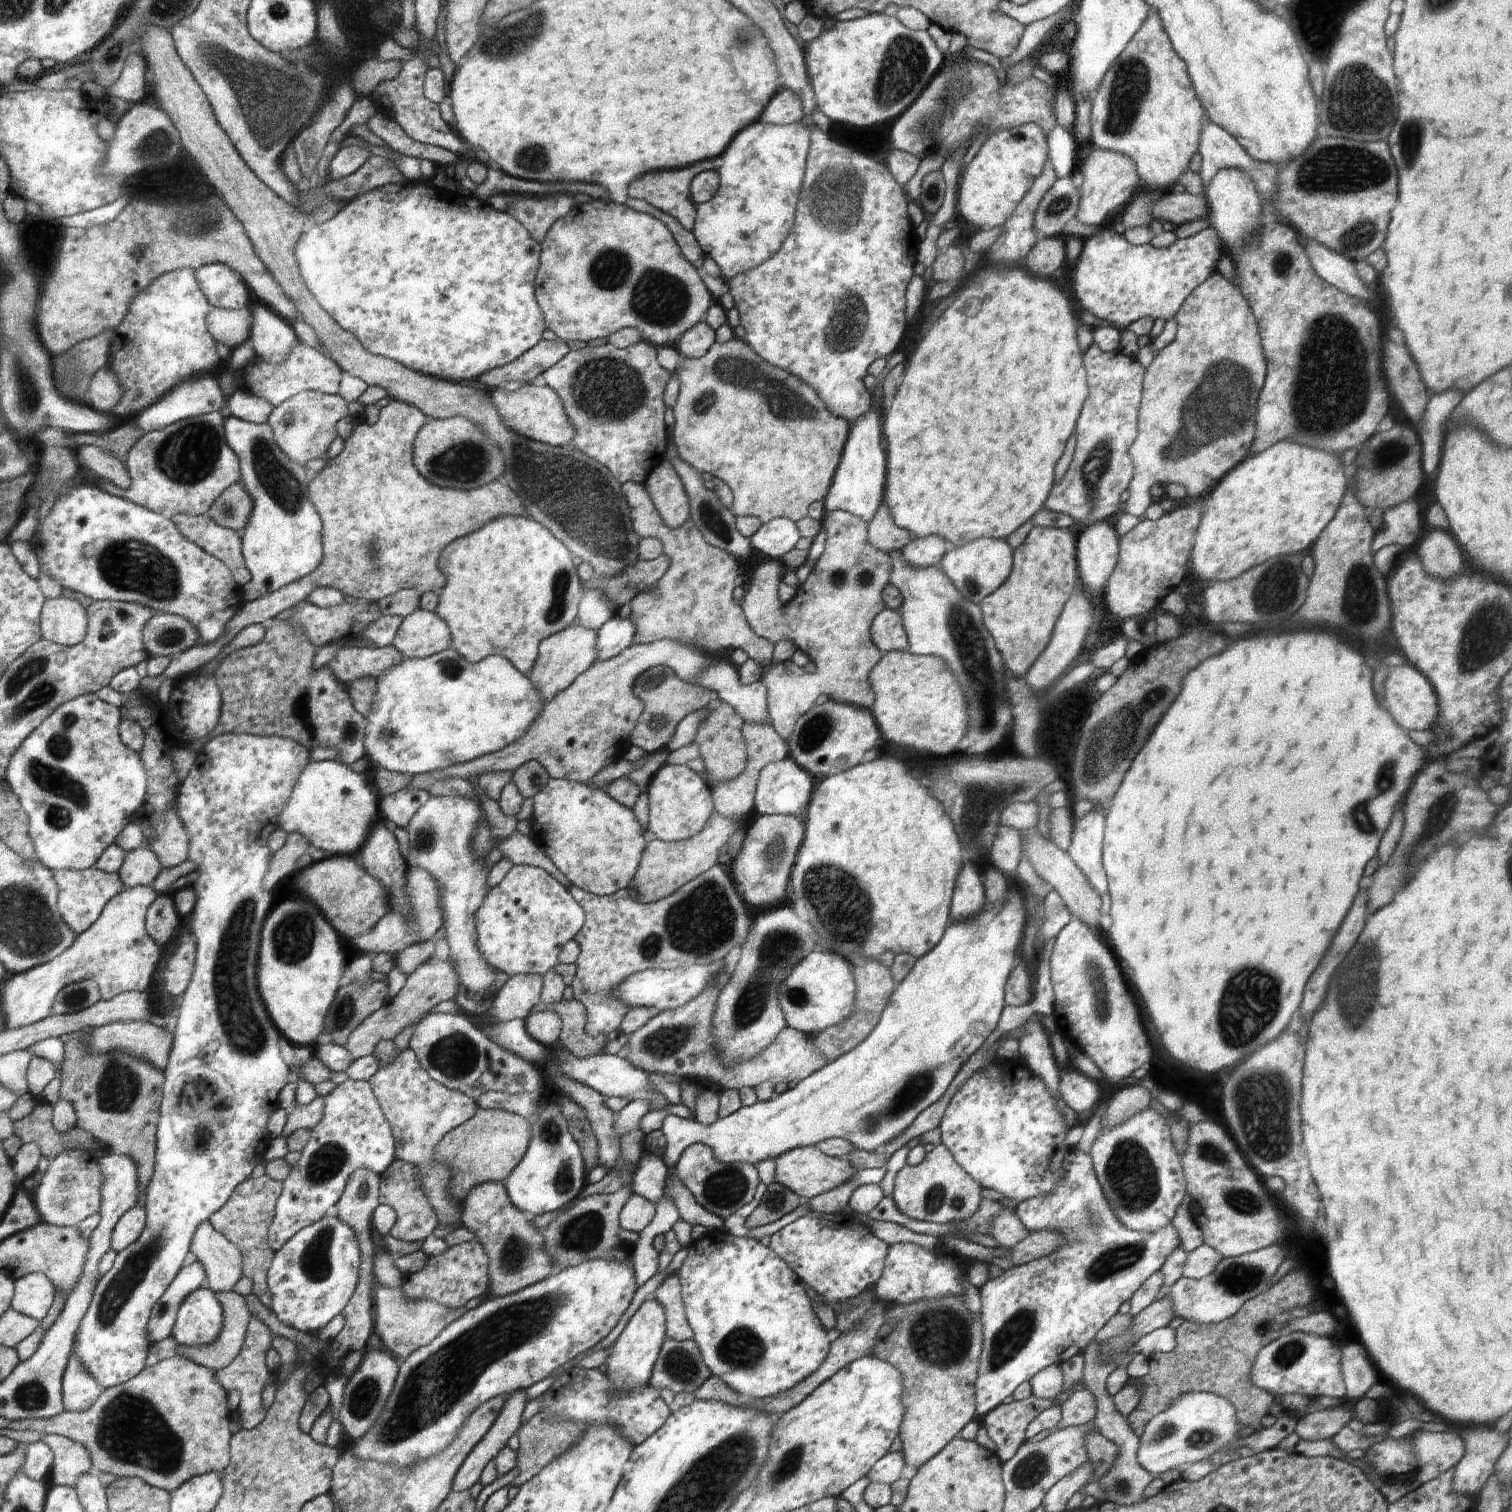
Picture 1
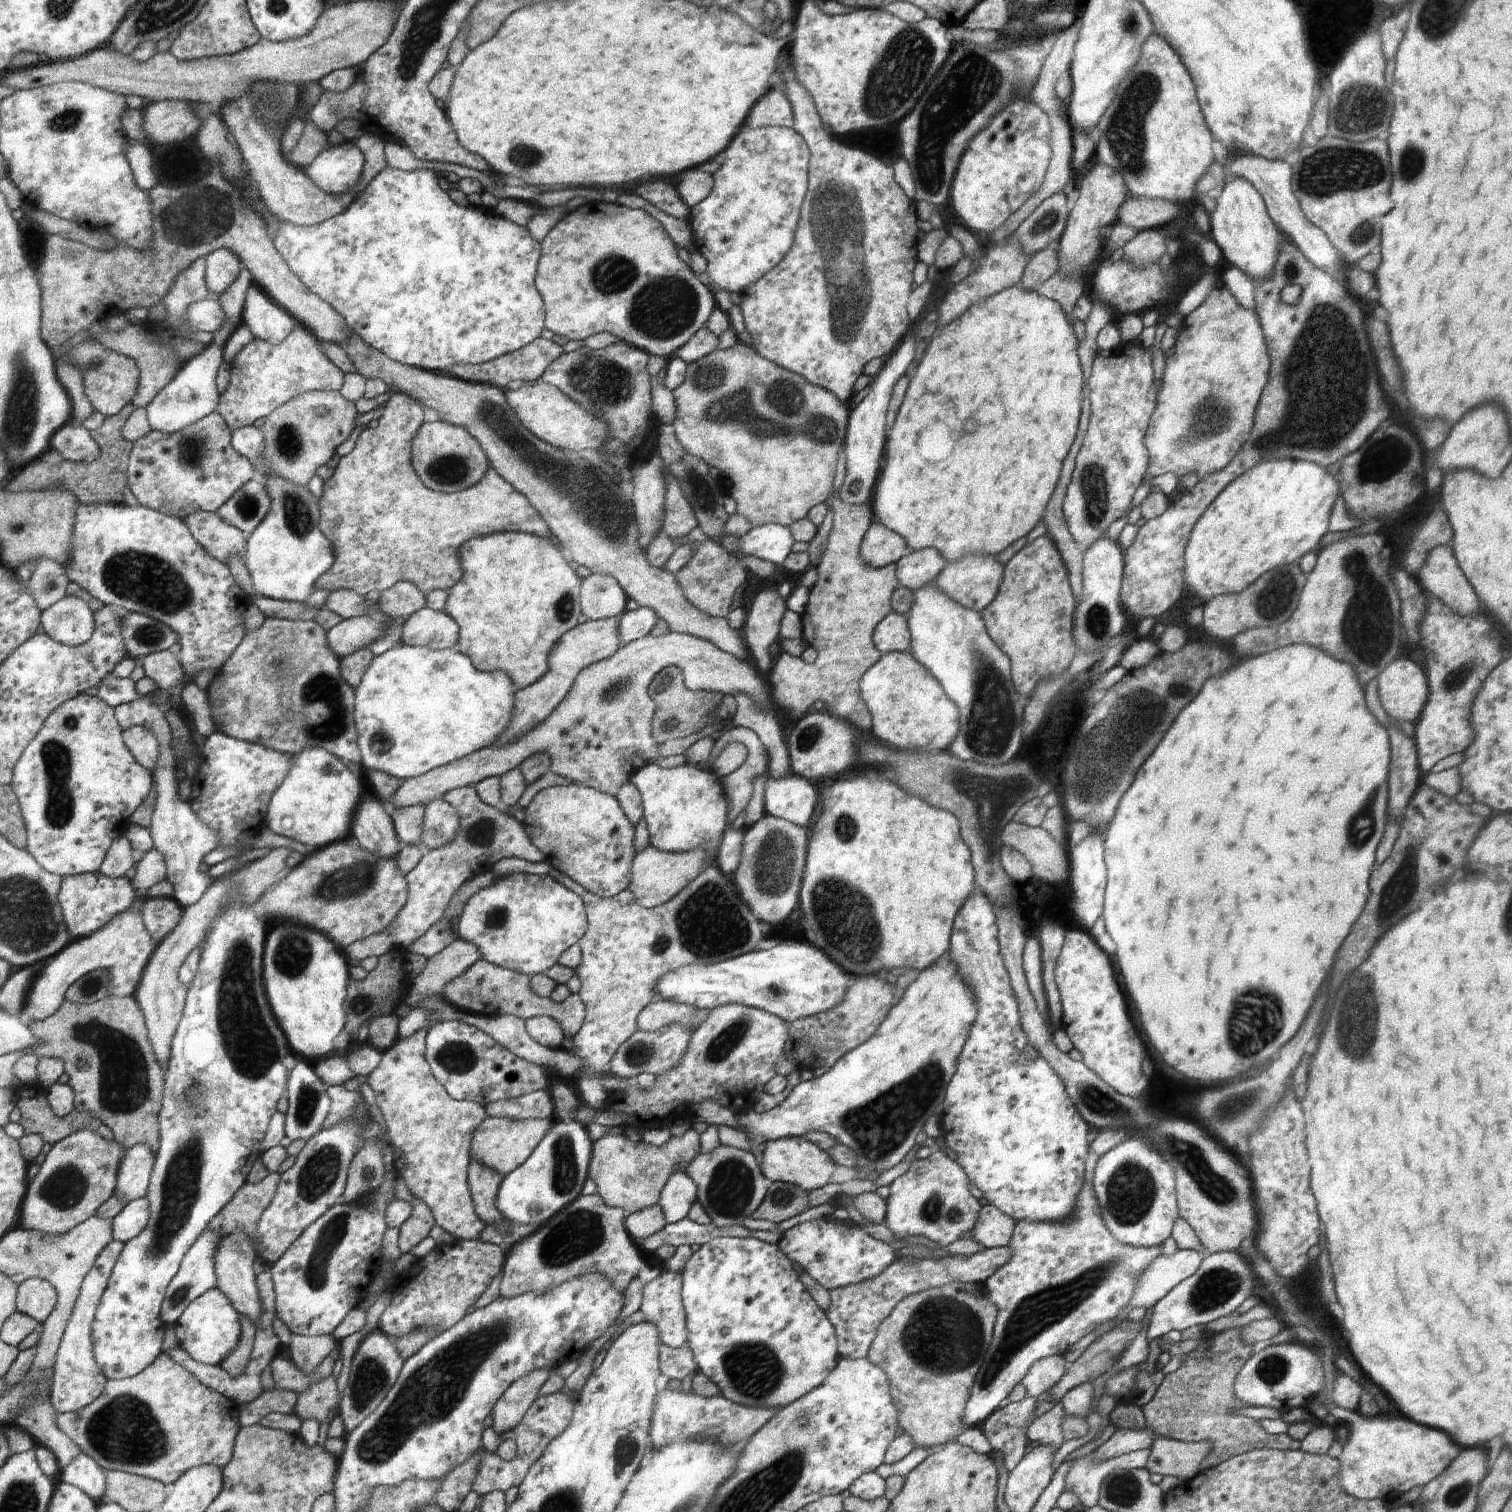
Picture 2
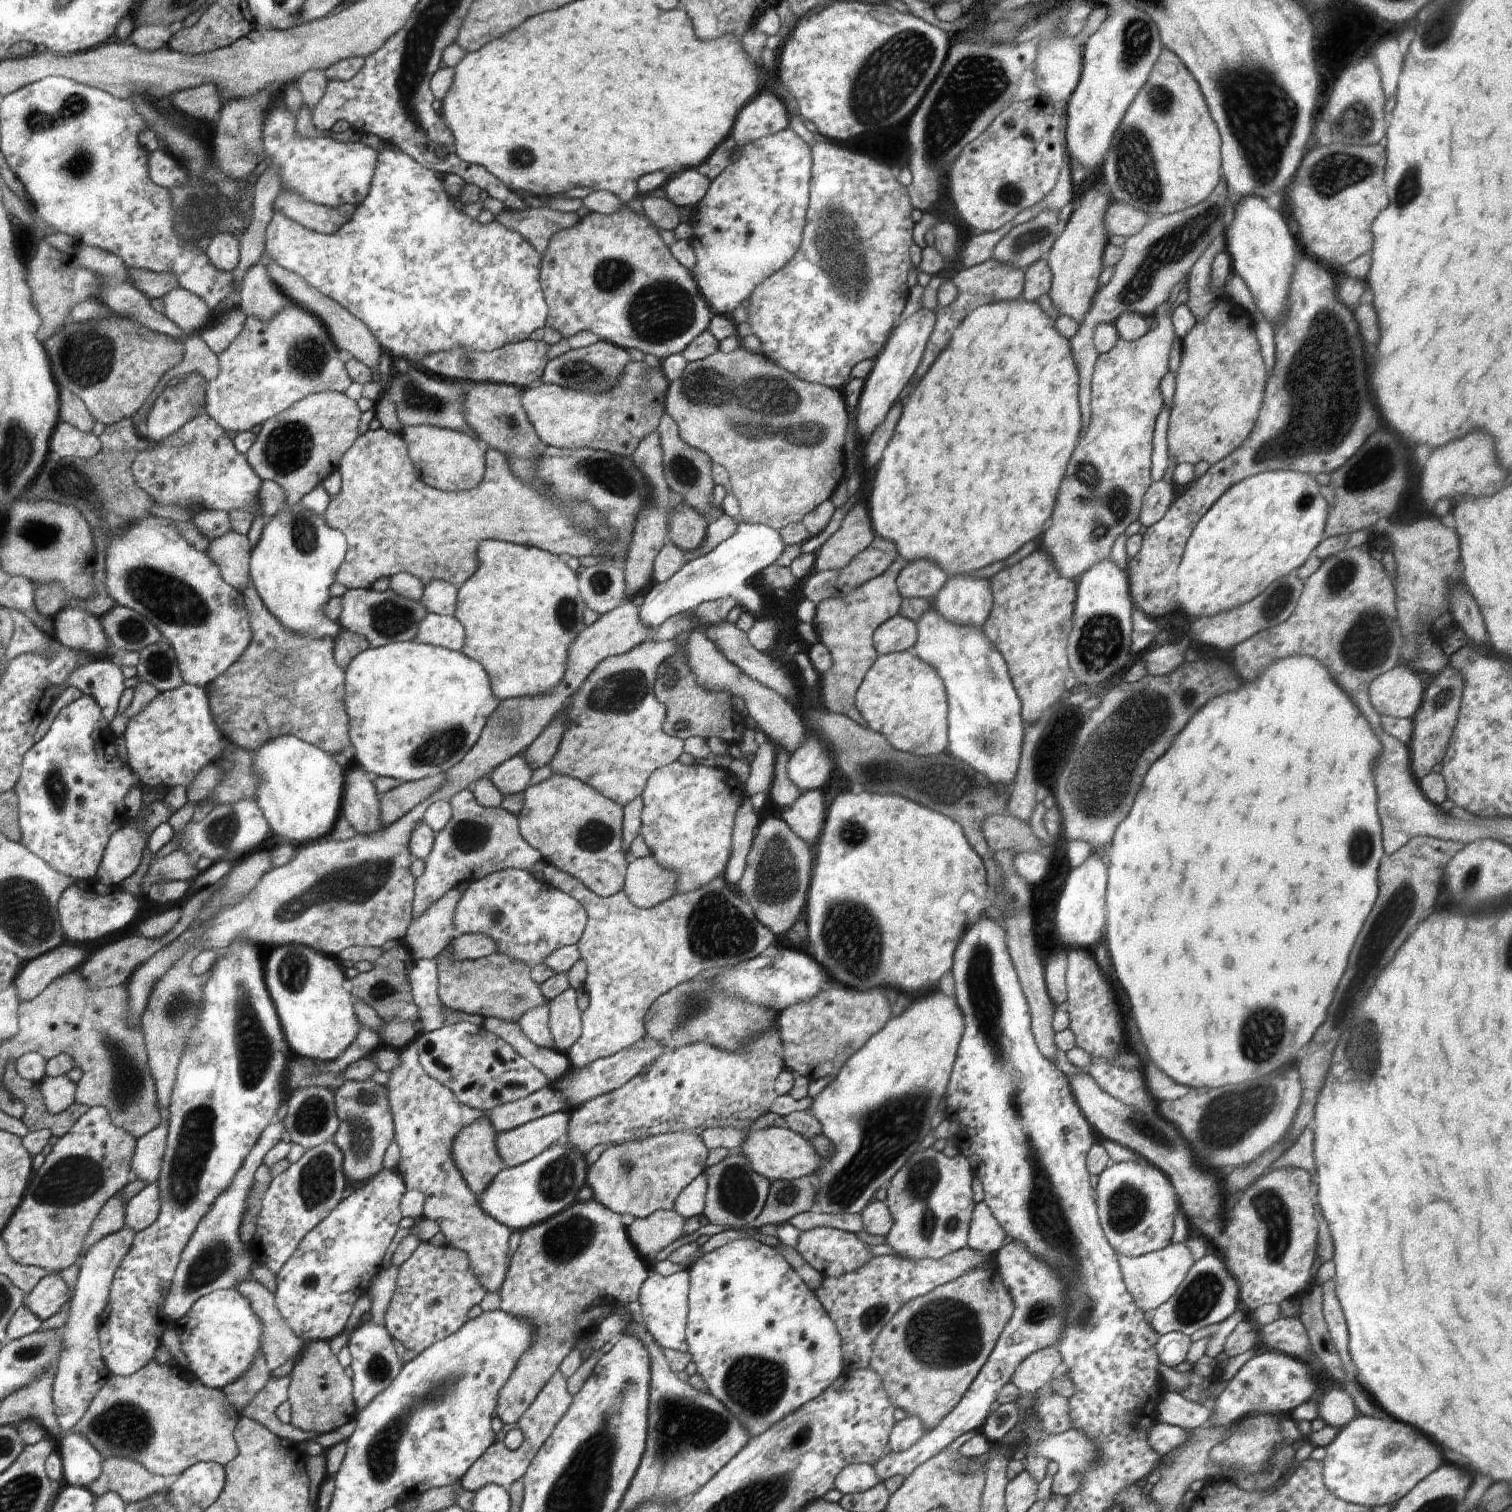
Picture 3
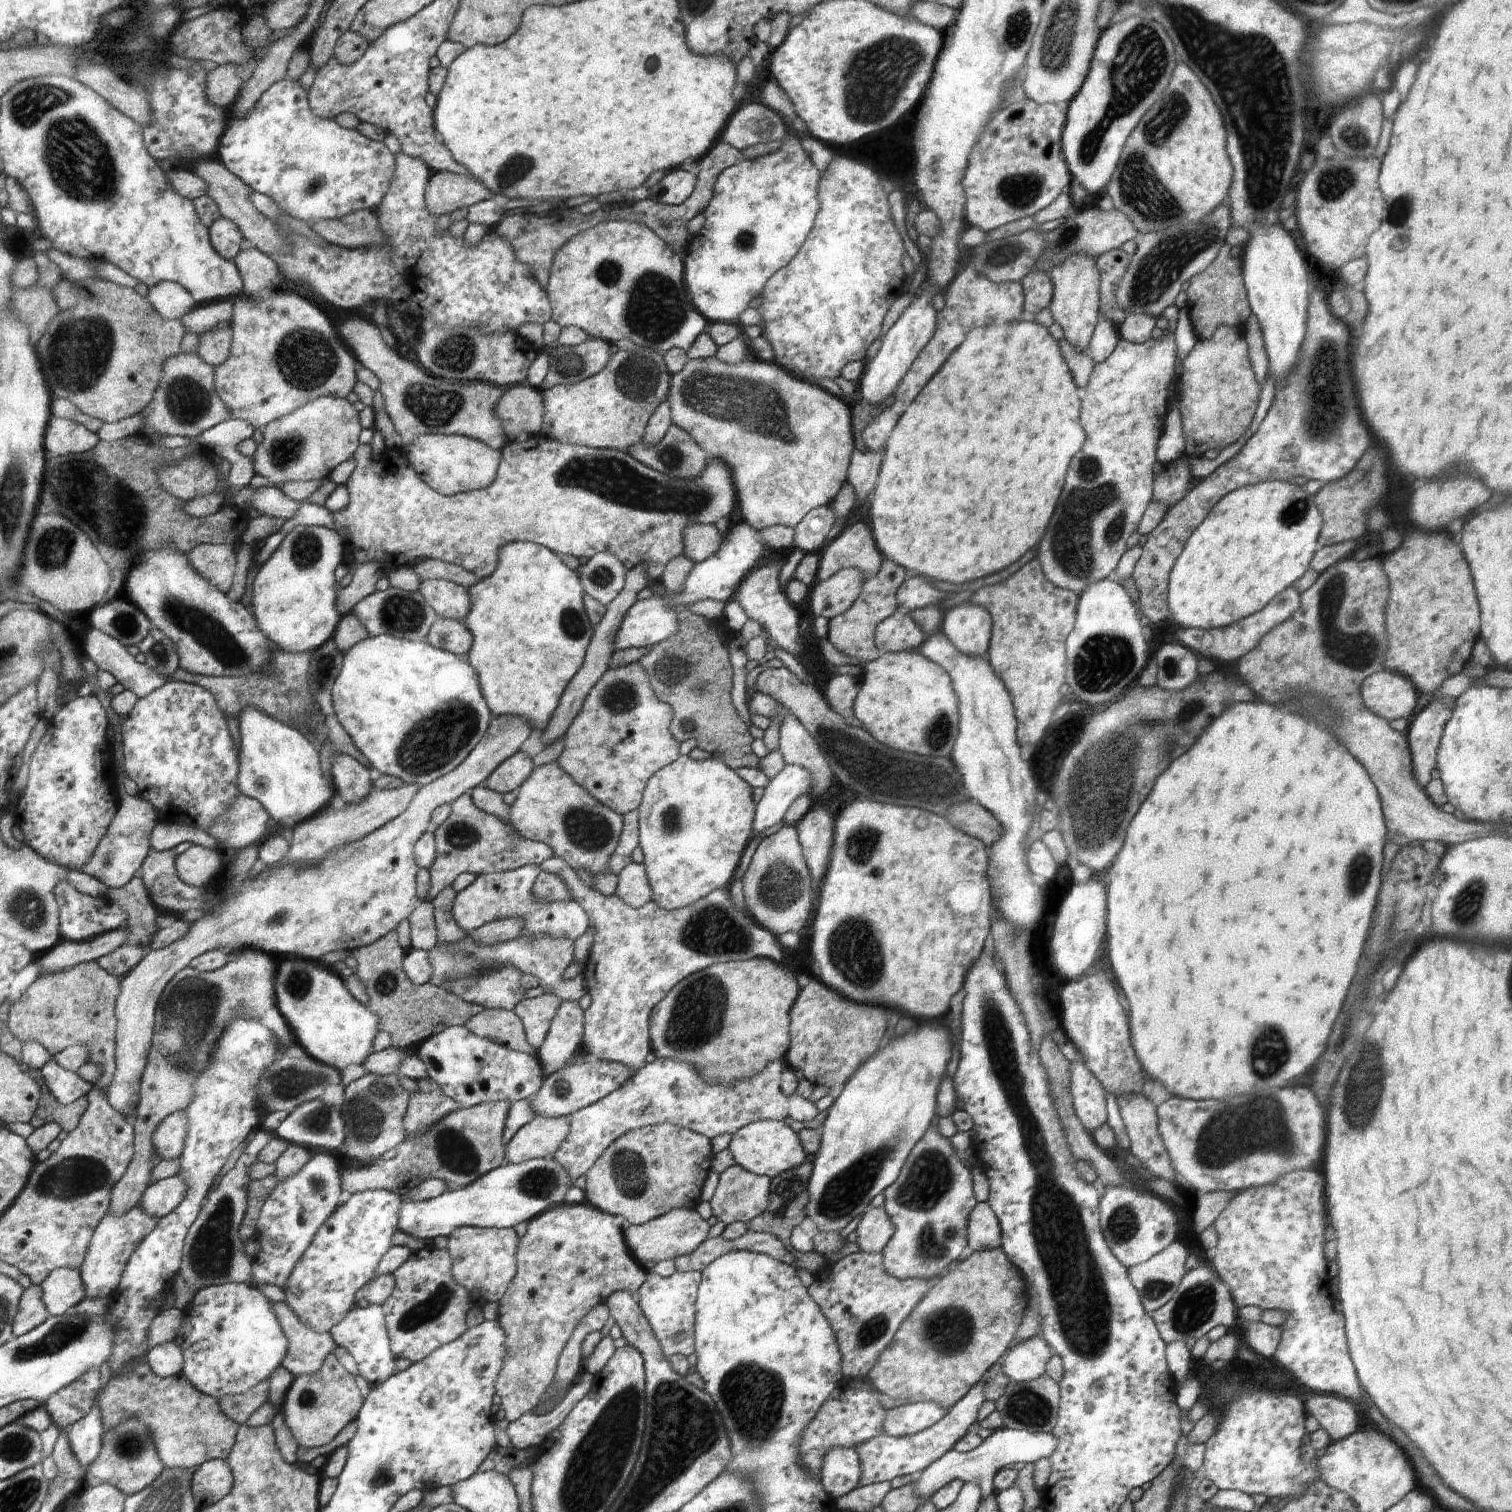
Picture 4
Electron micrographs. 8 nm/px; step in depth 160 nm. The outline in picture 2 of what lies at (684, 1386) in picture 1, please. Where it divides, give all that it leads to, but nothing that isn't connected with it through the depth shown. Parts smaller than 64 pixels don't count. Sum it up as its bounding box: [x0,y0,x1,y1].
[660,1344,698,1380]

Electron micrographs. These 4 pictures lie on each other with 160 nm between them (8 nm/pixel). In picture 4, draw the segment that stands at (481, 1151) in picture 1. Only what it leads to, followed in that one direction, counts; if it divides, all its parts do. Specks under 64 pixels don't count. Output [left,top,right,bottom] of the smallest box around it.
[505,1118,571,1164]

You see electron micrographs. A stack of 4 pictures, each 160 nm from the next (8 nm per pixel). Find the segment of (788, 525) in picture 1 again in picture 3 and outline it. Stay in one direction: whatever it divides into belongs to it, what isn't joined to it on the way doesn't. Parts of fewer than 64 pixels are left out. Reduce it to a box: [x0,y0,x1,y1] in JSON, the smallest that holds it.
[640,523,785,636]

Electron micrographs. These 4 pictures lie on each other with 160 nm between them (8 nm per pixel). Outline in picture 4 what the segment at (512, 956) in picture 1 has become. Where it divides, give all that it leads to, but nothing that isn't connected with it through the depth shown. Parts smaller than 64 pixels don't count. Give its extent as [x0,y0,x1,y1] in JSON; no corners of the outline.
[452,865,590,940]

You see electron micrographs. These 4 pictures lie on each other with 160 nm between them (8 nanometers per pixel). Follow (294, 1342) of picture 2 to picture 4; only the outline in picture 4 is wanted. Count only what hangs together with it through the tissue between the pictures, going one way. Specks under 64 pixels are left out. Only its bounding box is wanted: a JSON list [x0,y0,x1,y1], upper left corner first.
[282,1353,362,1453]

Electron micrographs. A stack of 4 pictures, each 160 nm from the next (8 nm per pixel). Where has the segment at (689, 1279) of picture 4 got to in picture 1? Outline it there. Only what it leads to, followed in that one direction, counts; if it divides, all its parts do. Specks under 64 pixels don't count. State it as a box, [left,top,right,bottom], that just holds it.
[652,1273,693,1341]

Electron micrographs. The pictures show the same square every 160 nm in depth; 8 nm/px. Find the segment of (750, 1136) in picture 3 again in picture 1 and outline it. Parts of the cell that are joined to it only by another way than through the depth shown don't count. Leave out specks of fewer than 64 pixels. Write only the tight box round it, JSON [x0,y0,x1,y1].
[774,1145,859,1199]

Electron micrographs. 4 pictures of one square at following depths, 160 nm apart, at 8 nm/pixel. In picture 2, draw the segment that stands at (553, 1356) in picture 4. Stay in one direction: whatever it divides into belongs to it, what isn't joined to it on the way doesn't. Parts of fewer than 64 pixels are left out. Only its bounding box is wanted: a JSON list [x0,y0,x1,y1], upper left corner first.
[491,1192,644,1435]

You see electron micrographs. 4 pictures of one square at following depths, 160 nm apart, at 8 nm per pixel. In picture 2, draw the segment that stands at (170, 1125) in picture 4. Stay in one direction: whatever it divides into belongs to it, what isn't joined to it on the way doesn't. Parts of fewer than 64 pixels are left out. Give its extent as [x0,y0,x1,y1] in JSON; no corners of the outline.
[113,1143,154,1205]

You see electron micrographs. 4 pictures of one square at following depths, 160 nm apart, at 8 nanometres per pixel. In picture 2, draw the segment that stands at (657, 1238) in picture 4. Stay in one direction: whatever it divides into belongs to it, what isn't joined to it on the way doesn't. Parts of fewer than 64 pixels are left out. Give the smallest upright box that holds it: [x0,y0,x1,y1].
[625,1204,666,1244]

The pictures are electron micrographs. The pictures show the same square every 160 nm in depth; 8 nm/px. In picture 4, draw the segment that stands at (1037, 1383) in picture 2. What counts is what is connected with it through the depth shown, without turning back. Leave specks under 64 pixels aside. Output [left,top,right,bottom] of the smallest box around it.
[1000,1337,1052,1382]

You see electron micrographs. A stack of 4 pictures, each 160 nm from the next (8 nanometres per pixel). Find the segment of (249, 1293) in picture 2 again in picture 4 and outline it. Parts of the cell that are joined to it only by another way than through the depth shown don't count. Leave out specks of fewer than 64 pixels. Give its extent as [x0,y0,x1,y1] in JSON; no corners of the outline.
[274,1302,337,1378]

